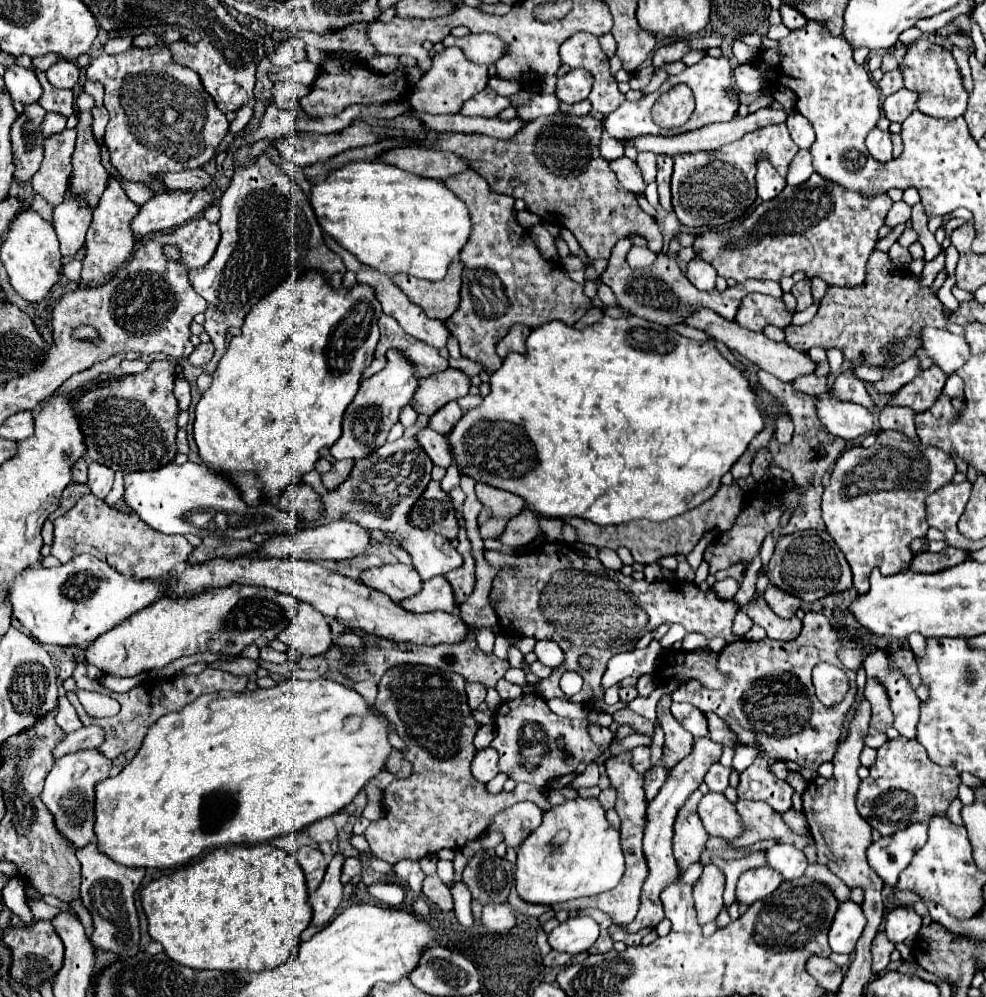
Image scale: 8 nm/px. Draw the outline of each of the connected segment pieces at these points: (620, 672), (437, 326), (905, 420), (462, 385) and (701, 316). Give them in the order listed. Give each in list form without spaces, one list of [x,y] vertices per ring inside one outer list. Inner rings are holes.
[[[653,640],[645,650],[631,650],[613,656],[601,680],[603,688],[607,690],[609,686],[621,682],[623,676],[639,678],[643,674],[653,674],[659,662],[659,654],[661,654],[661,646],[657,640]]]
[[[369,268],[369,270],[360,270],[356,274],[356,280],[361,284],[369,284],[377,290],[377,300],[381,302],[383,312],[387,316],[393,316],[409,336],[437,350],[441,350],[447,344],[451,334],[445,328],[445,324],[441,320],[427,318],[419,306],[413,306],[413,302],[409,302],[405,294],[401,294],[401,290],[393,286],[387,274]]]
[[[885,404],[879,412],[879,424],[883,430],[899,430],[899,432],[905,432],[913,442],[919,442],[915,434],[915,424],[913,424],[913,410],[907,406]]]
[[[447,368],[445,372],[423,378],[419,382],[419,388],[411,404],[419,414],[433,416],[447,402],[463,398],[469,392],[469,388],[471,388],[471,380],[463,372],[455,368]]]
[[[699,310],[699,312],[693,314],[693,318],[689,318],[689,322],[685,322],[685,324],[707,332],[711,338],[723,342],[729,350],[739,352],[741,356],[745,356],[747,360],[751,360],[753,364],[757,364],[761,370],[773,374],[775,378],[779,378],[779,380],[783,380],[783,382],[795,382],[799,376],[813,374],[815,368],[817,368],[817,364],[809,358],[809,354],[793,350],[787,342],[775,342],[775,340],[769,340],[765,334],[757,334],[757,332],[745,330],[745,328],[741,328],[737,322],[729,322],[729,320],[725,320],[725,318],[717,318],[717,314],[713,314],[711,310]]]

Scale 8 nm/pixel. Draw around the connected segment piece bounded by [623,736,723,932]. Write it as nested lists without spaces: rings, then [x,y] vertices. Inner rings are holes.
[[[709,736],[705,738],[697,738],[693,744],[693,750],[689,756],[685,756],[677,766],[673,766],[669,770],[669,776],[665,780],[665,784],[661,786],[659,794],[653,798],[653,802],[647,806],[647,816],[645,816],[645,836],[643,836],[643,854],[647,860],[647,880],[643,884],[643,892],[641,892],[641,908],[635,916],[635,920],[631,924],[625,924],[623,928],[627,932],[637,932],[641,928],[655,928],[663,918],[663,906],[659,900],[661,890],[667,886],[667,882],[673,882],[673,878],[677,878],[675,872],[675,858],[673,858],[673,850],[671,850],[671,838],[673,838],[673,822],[675,816],[679,812],[679,806],[689,798],[689,794],[693,794],[699,784],[703,782],[707,770],[711,768],[713,762],[719,762],[723,754],[723,746],[719,742],[713,742]]]

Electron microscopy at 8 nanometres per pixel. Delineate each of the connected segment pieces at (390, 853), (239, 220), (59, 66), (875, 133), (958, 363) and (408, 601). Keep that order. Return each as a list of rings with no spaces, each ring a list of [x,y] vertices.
[[[399,664],[389,668],[381,680],[379,680],[379,692],[375,700],[375,708],[385,714],[391,724],[395,726],[395,732],[403,738],[407,744],[407,752],[403,754],[405,760],[413,764],[413,776],[405,780],[393,780],[391,786],[383,792],[383,806],[385,816],[379,822],[369,824],[365,830],[365,838],[369,842],[371,852],[389,862],[395,864],[403,858],[409,860],[421,860],[425,856],[437,854],[443,848],[461,850],[467,842],[477,840],[485,834],[489,822],[493,816],[517,802],[531,800],[543,810],[549,808],[545,790],[529,784],[517,784],[513,792],[499,792],[499,794],[487,794],[485,786],[481,782],[473,782],[469,764],[475,756],[473,738],[477,732],[477,722],[471,716],[471,708],[467,706],[467,694],[465,694],[465,680],[463,676],[455,672],[437,672],[435,668],[419,666],[419,664]]]
[[[261,154],[251,166],[235,170],[231,186],[221,196],[219,208],[221,242],[203,268],[187,272],[195,292],[209,302],[203,326],[215,346],[215,354],[209,364],[203,366],[205,374],[211,374],[221,354],[225,354],[227,328],[241,326],[249,306],[263,298],[267,290],[273,290],[289,276],[305,274],[309,268],[323,270],[327,278],[335,270],[345,272],[341,258],[327,248],[323,230],[305,194],[299,192],[291,178],[273,166],[265,154]]]
[[[61,60],[61,62],[55,62],[45,74],[55,88],[73,88],[79,78],[79,68],[71,62]]]
[[[879,128],[871,130],[867,140],[865,140],[865,144],[867,144],[869,154],[875,160],[881,160],[881,162],[891,160],[891,134],[889,132],[883,132]]]
[[[933,326],[921,328],[921,340],[925,354],[945,372],[951,374],[965,364],[969,358],[969,346],[965,346],[963,336],[955,336],[947,330],[939,330]]]
[[[443,576],[431,578],[423,582],[421,592],[417,592],[413,598],[405,598],[399,602],[401,608],[409,612],[433,612],[433,610],[443,610],[443,612],[453,612],[459,614],[459,606],[455,604],[453,590],[449,582]]]

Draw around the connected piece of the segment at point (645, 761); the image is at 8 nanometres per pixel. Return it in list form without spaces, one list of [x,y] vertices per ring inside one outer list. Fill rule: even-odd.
[[[649,746],[633,748],[633,752],[631,752],[631,766],[633,766],[639,774],[643,774],[645,770],[651,768],[651,764],[649,764],[649,754],[651,754]]]

